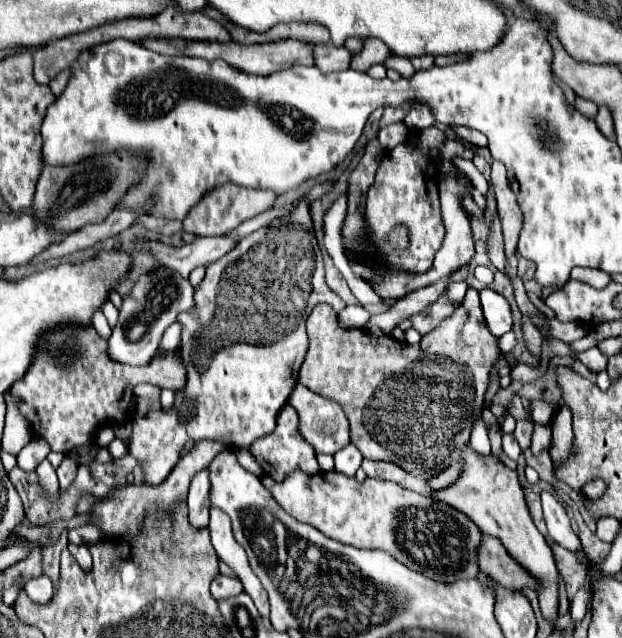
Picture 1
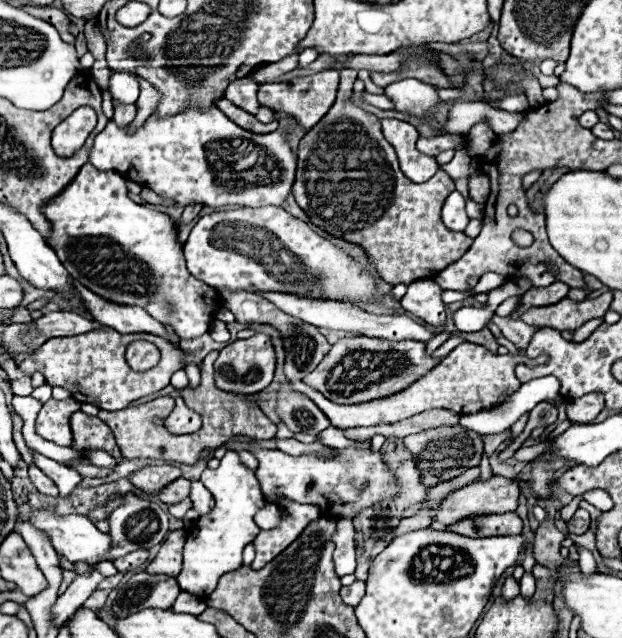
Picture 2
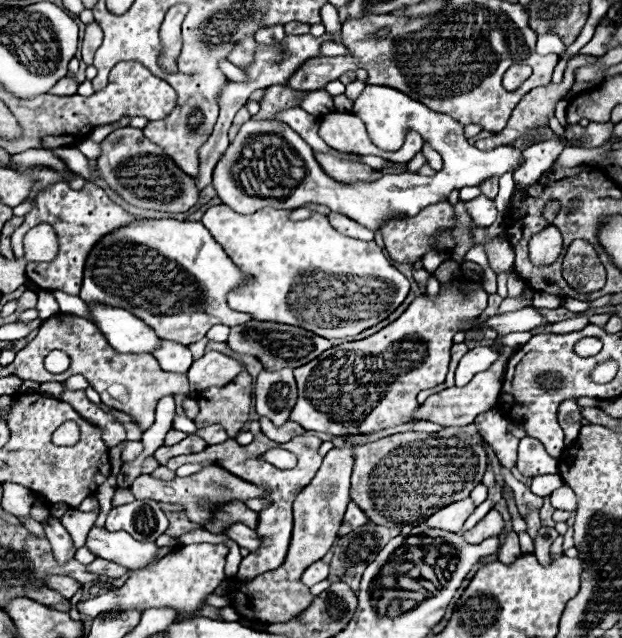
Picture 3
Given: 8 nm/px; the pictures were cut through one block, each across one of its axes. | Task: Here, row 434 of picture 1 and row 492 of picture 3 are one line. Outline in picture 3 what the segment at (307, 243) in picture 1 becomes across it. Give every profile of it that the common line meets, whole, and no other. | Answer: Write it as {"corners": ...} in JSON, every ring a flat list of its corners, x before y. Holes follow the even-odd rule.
{"corners":[[208,466,198,474,186,476,186,478,174,478,174,480,158,480,152,478,150,474,142,474,140,478,134,480,134,484,130,486,132,494,136,496,136,500,156,500,156,502,170,502,170,504,182,504,184,512,188,514,188,518,192,522,198,524,206,524,212,518,212,508,226,504,228,500,248,500,248,498,260,498,266,494,264,488,256,488,244,480,240,480,238,476,216,468,216,466],[200,500,204,500,204,504,200,504]]}

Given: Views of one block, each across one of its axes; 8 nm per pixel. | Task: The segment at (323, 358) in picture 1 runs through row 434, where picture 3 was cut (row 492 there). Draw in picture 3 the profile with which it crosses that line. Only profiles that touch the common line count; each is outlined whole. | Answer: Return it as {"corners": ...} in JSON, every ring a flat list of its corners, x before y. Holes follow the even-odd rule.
{"corners":[[476,424,452,428,452,434,446,434,446,428,432,434,394,434,356,446,354,454,356,462,350,496,374,524,384,524,388,528,414,528,432,516,432,512,468,498,472,488,482,482,488,462,484,440]]}

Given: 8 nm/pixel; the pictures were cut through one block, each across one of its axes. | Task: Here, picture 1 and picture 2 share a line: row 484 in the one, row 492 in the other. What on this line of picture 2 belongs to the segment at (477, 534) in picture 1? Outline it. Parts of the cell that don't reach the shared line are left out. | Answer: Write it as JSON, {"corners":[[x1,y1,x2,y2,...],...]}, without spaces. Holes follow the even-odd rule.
{"corners":[[256,442,250,444,248,448,260,462,256,468,256,478,260,480,262,492,266,500,270,502,280,502,280,498,286,500,296,500,300,504,314,504,320,508,320,514,336,518,356,518,360,510,370,508,372,504,380,500,390,500,396,496,400,486,396,484,396,476,392,476,392,470,384,464,380,452,374,452,372,448,342,448,342,450,332,450,332,456,290,456,280,450,266,450,260,448]]}

